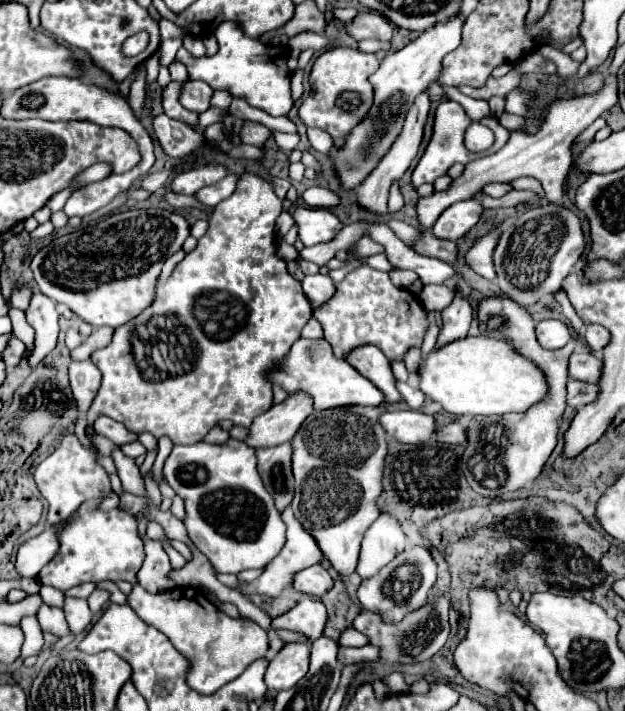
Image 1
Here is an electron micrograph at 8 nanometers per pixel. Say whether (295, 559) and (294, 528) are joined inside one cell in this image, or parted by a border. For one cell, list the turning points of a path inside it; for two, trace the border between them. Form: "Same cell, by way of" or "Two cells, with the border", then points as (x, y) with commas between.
Same cell, by way of (300, 544)

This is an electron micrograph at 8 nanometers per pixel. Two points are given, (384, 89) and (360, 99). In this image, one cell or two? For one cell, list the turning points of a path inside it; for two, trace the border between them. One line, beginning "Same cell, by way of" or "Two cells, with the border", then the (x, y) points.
Two cells, with the border (334, 145), (341, 147), (344, 144), (345, 136), (363, 120), (371, 109), (374, 90), (369, 82), (369, 76), (372, 76), (377, 71), (380, 61)

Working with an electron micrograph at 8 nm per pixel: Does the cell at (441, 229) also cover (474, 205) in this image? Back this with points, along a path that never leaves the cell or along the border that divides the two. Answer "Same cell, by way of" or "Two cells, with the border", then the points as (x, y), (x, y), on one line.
Same cell, by way of (460, 216)

